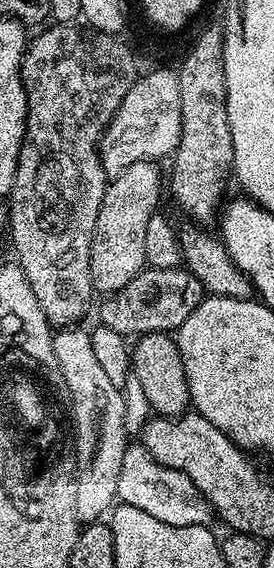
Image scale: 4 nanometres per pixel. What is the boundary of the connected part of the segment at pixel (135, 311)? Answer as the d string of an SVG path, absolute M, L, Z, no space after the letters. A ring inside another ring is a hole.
M146 267L126 286L105 298L107 300L100 307L99 322L127 339L134 339L150 332L172 333L190 317L203 298L201 282L187 271L187 268Z

